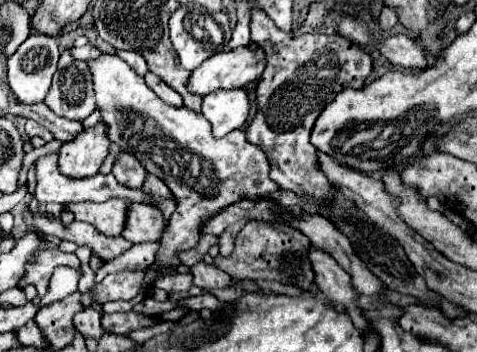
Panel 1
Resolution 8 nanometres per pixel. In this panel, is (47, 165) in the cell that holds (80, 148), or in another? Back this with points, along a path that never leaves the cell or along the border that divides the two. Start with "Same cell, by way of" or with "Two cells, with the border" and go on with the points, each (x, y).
Two cells, with the border (58, 154), (58, 170), (60, 171), (60, 174), (65, 175), (65, 177), (68, 177), (69, 179), (79, 180), (91, 178), (99, 172)

